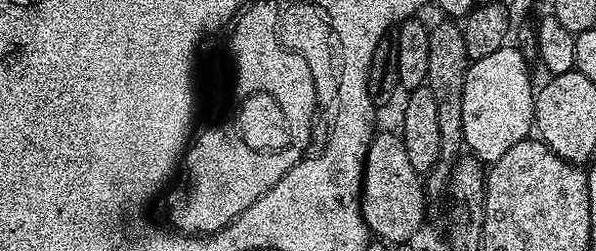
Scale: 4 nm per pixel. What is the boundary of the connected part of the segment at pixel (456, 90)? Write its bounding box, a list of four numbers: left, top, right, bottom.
[427,21,469,160]

